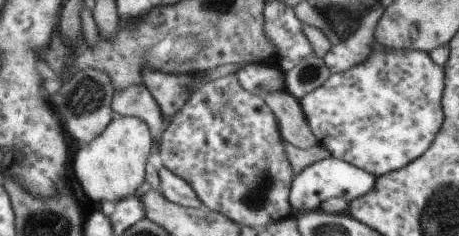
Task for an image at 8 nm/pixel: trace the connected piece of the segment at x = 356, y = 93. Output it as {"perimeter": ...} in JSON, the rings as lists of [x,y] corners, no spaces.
{"perimeter":[[[372,49],[364,60],[351,66],[348,70],[339,73],[329,73],[329,77],[315,91],[306,93],[305,96],[298,101],[300,102],[300,106],[302,106],[303,114],[306,116],[307,122],[310,124],[310,129],[315,136],[316,142],[320,143],[326,150],[328,150],[334,158],[344,160],[344,162],[348,162],[348,164],[356,166],[356,168],[360,168],[364,170],[364,172],[377,177],[406,166],[408,163],[414,161],[415,158],[418,158],[422,152],[428,148],[428,145],[432,142],[434,136],[436,136],[443,119],[440,106],[443,88],[443,67],[435,63],[423,50]]]}

